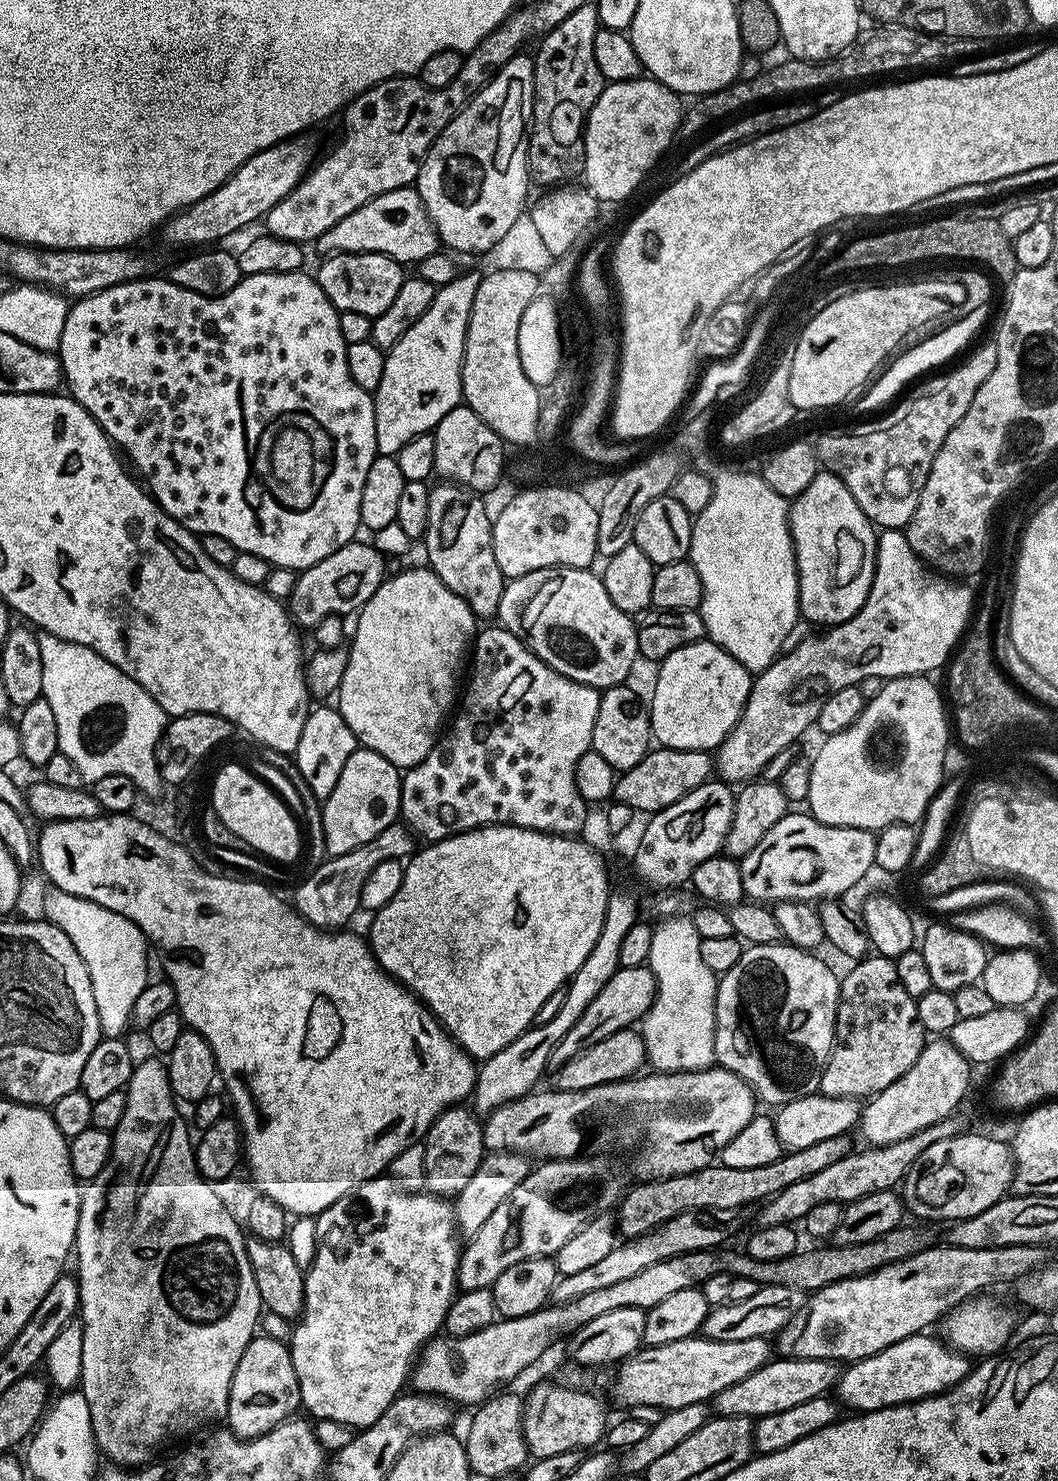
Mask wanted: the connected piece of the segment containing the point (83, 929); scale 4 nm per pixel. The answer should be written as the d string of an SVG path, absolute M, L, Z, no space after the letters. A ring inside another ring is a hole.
M59 890L49 891L44 900L44 912L49 924L57 924L74 942L74 950L86 962L90 974L90 986L94 990L94 1006L98 1006L100 1031L105 1037L120 1038L132 1023L134 1002L150 983L148 977L149 941L137 924L109 908L98 906L93 900L66 894Z

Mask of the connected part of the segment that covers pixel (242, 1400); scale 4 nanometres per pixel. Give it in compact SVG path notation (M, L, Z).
M268 1335L253 1336L230 1382L227 1427L240 1439L253 1440L274 1430L274 1426L278 1426L284 1420L293 1419L300 1407L300 1387L298 1374L294 1374L291 1347L282 1341L275 1341Z

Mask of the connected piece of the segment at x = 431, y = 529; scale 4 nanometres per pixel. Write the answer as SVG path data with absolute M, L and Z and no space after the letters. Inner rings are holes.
M440 482L430 494L430 522L426 522L426 534L422 541L427 563L438 578L454 594L458 594L470 606L478 618L496 616L502 598L506 577L494 562L492 545L493 517L481 497L462 484Z

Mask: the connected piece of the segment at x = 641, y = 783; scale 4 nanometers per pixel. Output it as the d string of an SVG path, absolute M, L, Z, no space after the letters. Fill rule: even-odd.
M653 747L630 770L619 773L616 778L615 803L630 806L633 813L651 814L661 812L666 806L674 806L678 798L690 794L698 786L714 776L714 756L711 751L678 750L677 748Z

